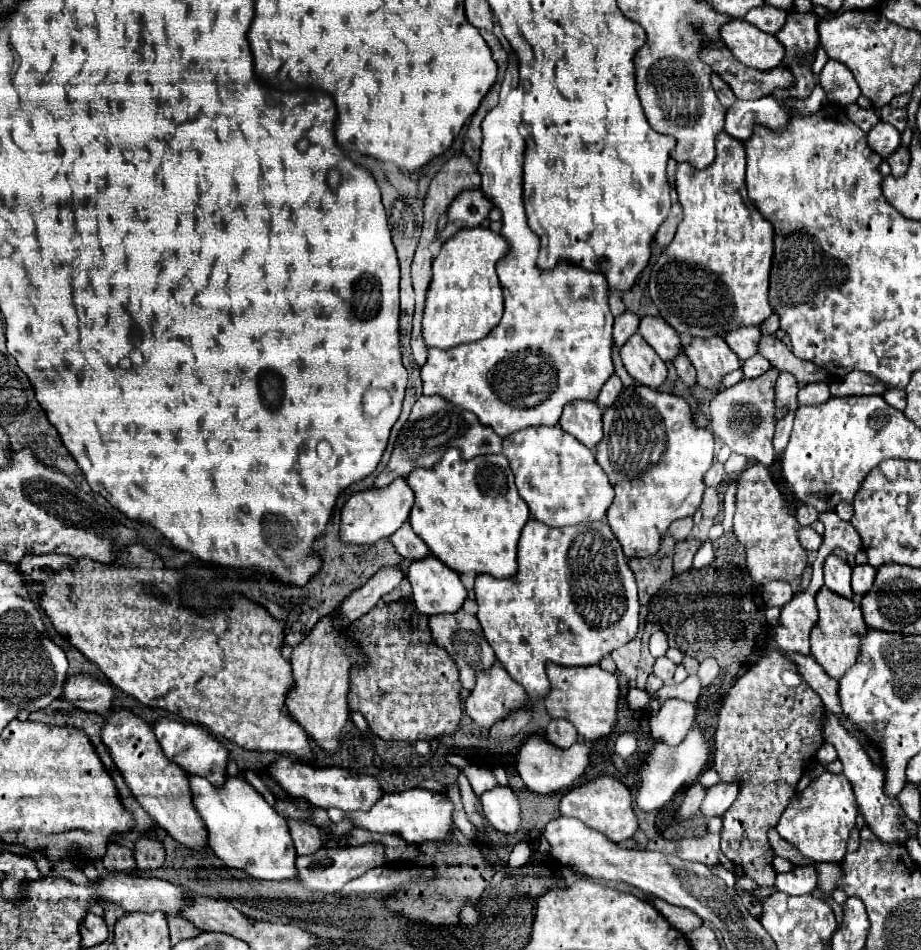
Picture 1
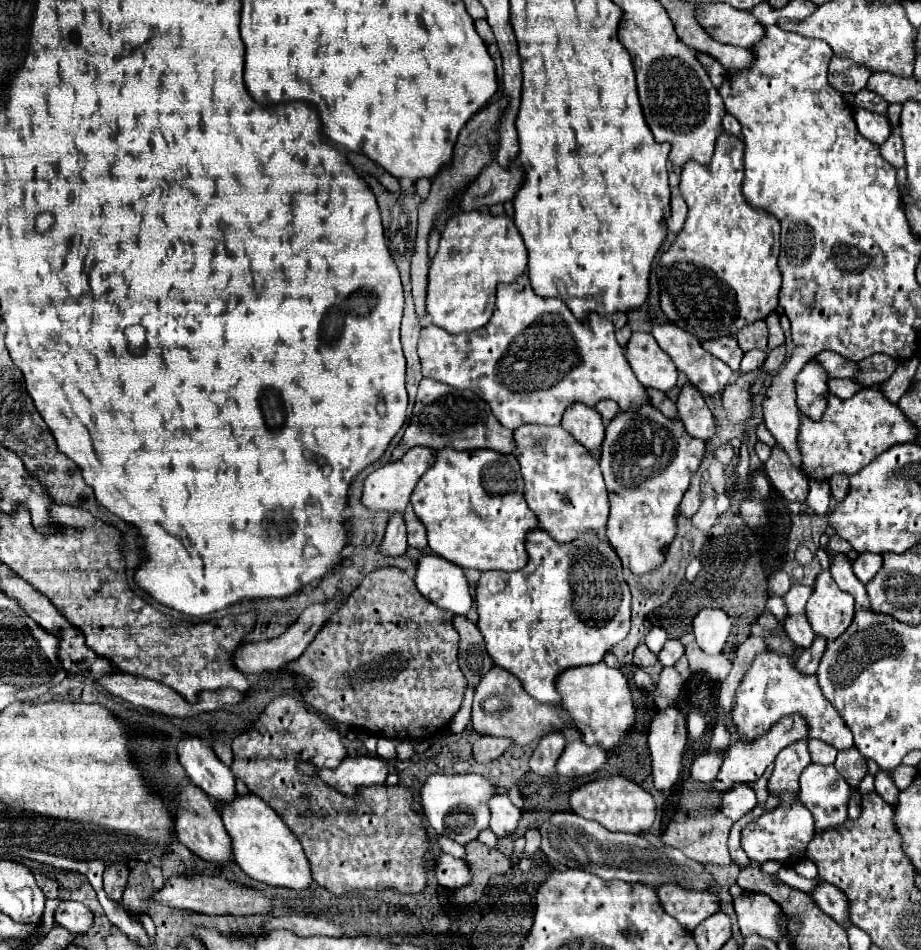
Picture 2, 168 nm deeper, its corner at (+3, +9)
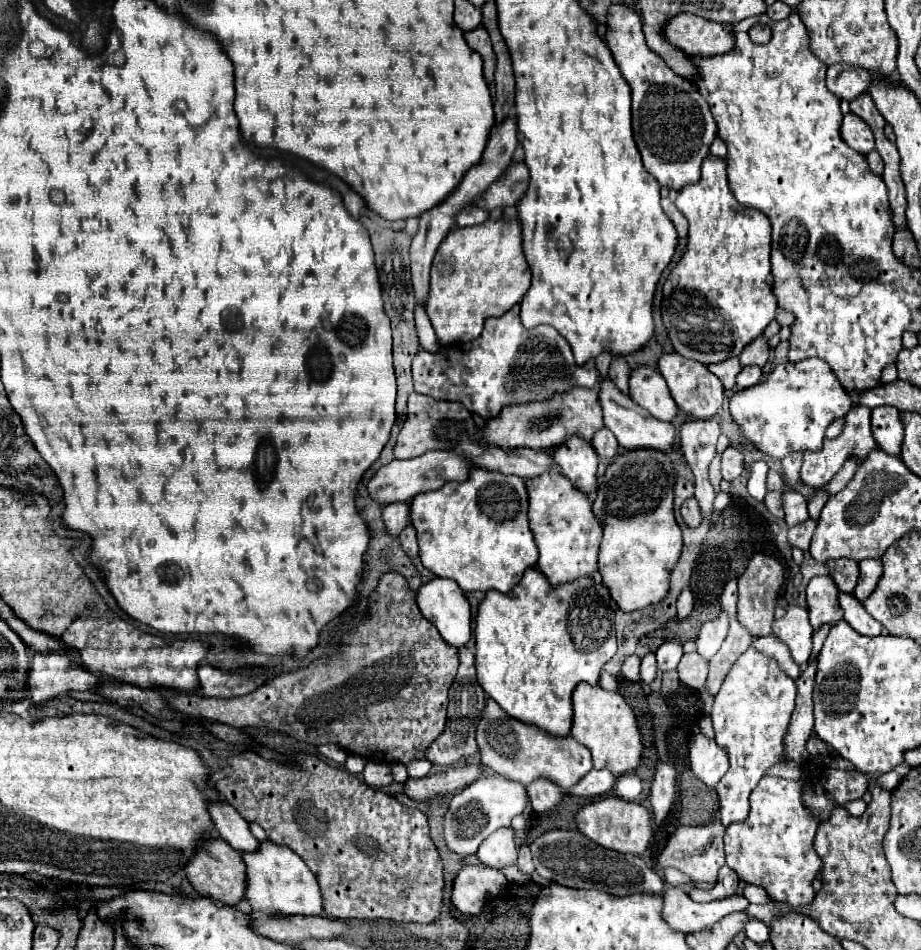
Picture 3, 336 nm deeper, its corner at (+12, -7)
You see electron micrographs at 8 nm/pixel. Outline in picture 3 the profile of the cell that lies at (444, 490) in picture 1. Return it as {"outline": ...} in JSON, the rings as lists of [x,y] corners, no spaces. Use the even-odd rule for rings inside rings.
{"outline":[[[474,468],[470,480],[462,484],[450,482],[438,490],[414,496],[410,504],[410,520],[418,532],[422,564],[436,576],[458,582],[464,592],[508,592],[522,580],[522,574],[528,568],[538,564],[538,550],[528,526],[528,490],[518,476]]]}

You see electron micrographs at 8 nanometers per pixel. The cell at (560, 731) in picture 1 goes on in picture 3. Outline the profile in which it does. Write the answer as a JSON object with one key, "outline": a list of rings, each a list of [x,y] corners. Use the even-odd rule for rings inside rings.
{"outline":[[[534,780],[534,786],[528,786],[528,792],[532,808],[538,814],[554,810],[562,798],[562,792],[558,792],[558,788],[550,784],[550,780]]]}

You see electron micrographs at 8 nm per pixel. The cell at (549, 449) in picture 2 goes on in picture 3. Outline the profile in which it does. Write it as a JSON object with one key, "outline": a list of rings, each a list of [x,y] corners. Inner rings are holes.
{"outline":[[[550,472],[526,480],[526,488],[530,494],[530,530],[540,552],[538,570],[548,578],[550,586],[566,584],[582,576],[594,576],[598,570],[596,554],[602,538],[602,526],[594,520],[588,496],[574,492],[574,488],[570,488],[570,480],[562,474]]]}

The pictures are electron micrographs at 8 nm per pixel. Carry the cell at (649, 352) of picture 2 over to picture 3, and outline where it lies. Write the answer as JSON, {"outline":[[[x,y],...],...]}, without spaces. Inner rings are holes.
{"outline":[[[638,368],[632,372],[630,398],[648,410],[654,418],[664,422],[670,422],[678,412],[678,406],[674,404],[662,374],[652,368]]]}

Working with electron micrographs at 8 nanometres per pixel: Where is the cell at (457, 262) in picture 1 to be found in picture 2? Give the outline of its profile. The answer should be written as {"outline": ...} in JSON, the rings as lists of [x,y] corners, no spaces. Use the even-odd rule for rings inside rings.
{"outline":[[[459,212],[451,216],[441,232],[441,242],[435,258],[429,266],[429,290],[427,290],[427,314],[431,322],[439,328],[445,328],[449,334],[473,332],[483,328],[495,310],[495,290],[499,282],[515,282],[515,278],[527,266],[527,250],[519,230],[513,224],[513,218],[501,214],[491,216],[483,212]]]}

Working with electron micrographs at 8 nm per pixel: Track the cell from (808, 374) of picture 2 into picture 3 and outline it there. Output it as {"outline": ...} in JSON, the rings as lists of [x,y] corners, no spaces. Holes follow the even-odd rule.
{"outline":[[[808,358],[794,364],[782,360],[764,382],[740,390],[730,398],[730,414],[742,436],[756,450],[778,460],[792,452],[818,452],[826,428],[836,418],[842,418],[850,406],[846,390],[822,358]]]}

